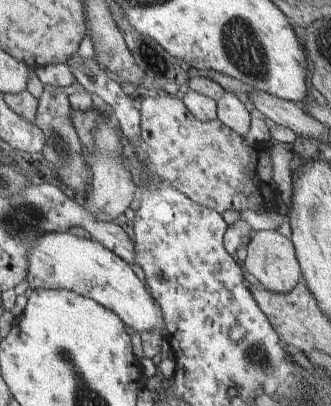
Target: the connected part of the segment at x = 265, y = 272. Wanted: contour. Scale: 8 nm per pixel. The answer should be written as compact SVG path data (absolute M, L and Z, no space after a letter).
M275 230L258 231L247 245L248 257L244 261L246 270L252 274L265 290L286 294L301 282L301 266L297 260L293 242Z

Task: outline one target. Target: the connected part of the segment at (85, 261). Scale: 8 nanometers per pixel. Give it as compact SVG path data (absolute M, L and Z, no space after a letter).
M70 231L50 232L50 234L38 236L38 240L34 240L34 246L30 248L28 254L30 254L30 258L27 281L32 289L65 289L80 293L82 296L90 297L98 304L104 305L106 309L116 313L122 321L126 322L126 326L134 328L139 334L140 332L152 332L152 330L165 332L164 312L162 312L160 304L146 291L146 286L142 284L138 275L135 274L135 267L127 264L100 242L92 238L78 237Z

